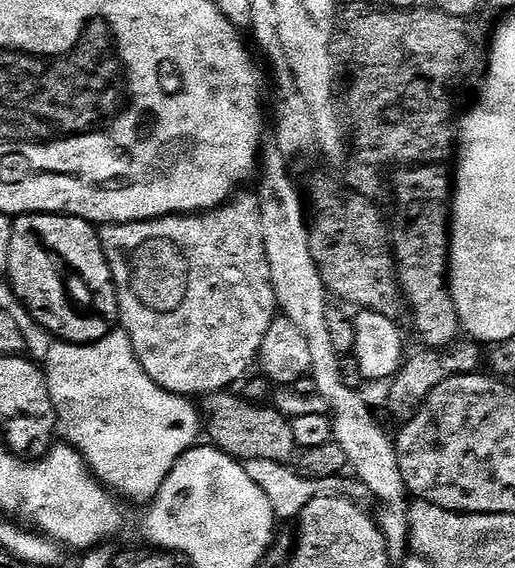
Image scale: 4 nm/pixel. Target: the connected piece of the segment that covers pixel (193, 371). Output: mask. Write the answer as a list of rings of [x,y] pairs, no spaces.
[[[231,195],[224,204],[211,208],[208,212],[197,214],[179,214],[177,216],[161,216],[155,220],[137,220],[127,224],[103,224],[98,237],[110,264],[110,273],[114,276],[114,285],[118,291],[118,315],[121,331],[128,334],[134,347],[140,366],[164,390],[174,392],[187,398],[205,398],[212,392],[229,389],[246,371],[255,367],[258,351],[264,342],[264,334],[268,334],[268,326],[276,318],[279,311],[278,299],[272,286],[272,270],[268,270],[268,254],[264,250],[264,230],[260,226],[260,206],[257,195]]]

